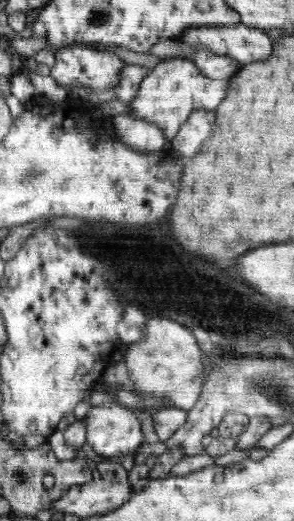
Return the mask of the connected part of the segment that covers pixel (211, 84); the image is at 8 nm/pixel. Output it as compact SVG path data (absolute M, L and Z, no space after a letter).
M173 58L160 63L154 69L150 70L140 83L136 96L130 101L131 110L130 115L138 117L143 121L148 121L156 125L164 135L167 142L175 137L175 133L179 131L180 124L185 123L189 114L195 110L217 110L219 105L224 101L225 97L229 95L229 80L211 79L209 76L202 74L202 69L191 60L181 58Z

